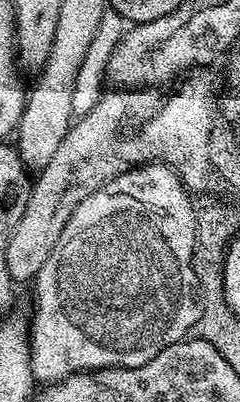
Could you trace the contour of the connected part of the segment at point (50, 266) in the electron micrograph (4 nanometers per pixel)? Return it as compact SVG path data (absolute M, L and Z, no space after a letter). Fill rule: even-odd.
M142 164L139 168L130 168L128 171L115 176L112 181L106 186L102 186L94 194L90 194L90 198L86 198L86 202L82 202L78 206L78 210L74 210L74 214L70 214L70 222L66 222L66 226L62 230L62 234L58 238L58 242L54 246L54 250L50 254L50 258L46 258L46 266L42 266L42 270L38 270L34 281L36 287L36 309L30 312L30 343L32 345L32 375L37 381L41 380L41 385L51 386L61 380L65 380L67 376L72 376L76 372L97 372L99 368L133 368L134 366L142 366L146 362L150 362L150 358L154 358L162 350L166 350L166 346L174 346L178 341L185 339L189 335L188 332L197 327L202 320L202 303L200 304L200 295L202 289L200 280L194 274L192 269L192 255L194 254L194 246L196 245L196 214L197 209L192 208L193 197L190 195L187 188L180 181L180 176L174 169L166 164Z

